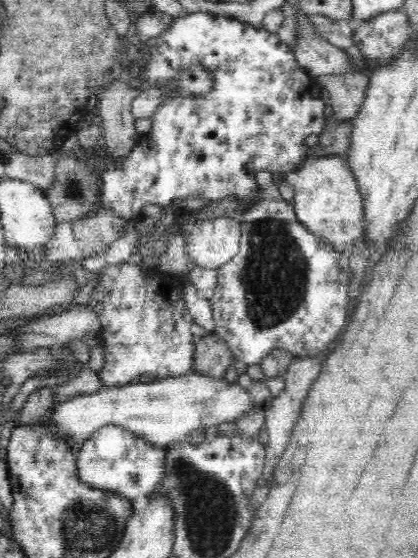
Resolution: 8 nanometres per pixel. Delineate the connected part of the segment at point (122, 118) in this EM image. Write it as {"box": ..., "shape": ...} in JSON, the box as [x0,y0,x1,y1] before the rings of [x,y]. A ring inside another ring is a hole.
{"box":[95,78,151,157],"shape":[[[120,78],[110,79],[98,94],[99,104],[95,116],[103,127],[105,145],[110,156],[118,157],[136,148],[136,117],[131,115],[131,104],[142,91],[151,87],[143,81],[139,88],[133,88]]]}

